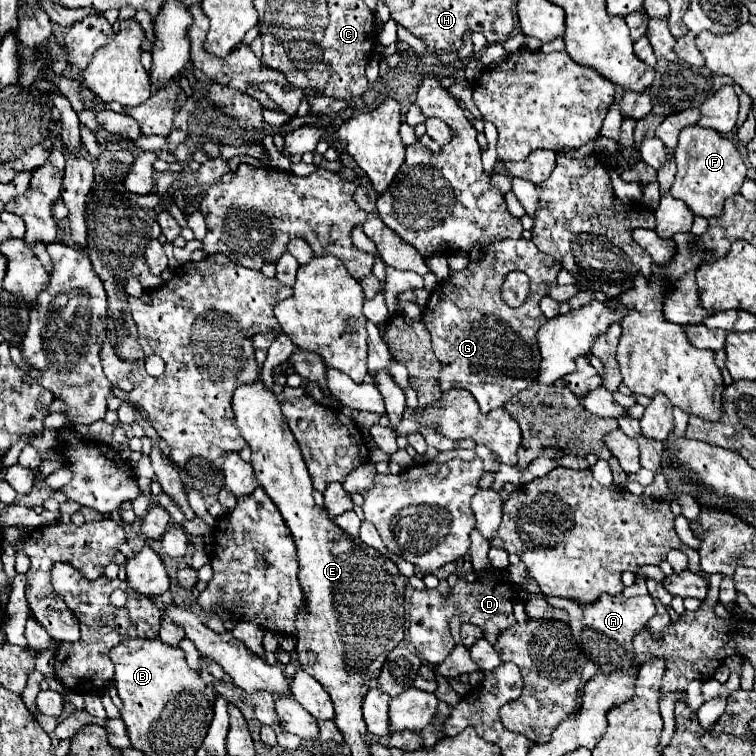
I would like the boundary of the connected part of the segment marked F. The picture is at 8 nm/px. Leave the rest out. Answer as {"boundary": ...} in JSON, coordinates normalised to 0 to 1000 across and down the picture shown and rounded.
{"boundary":[[[913,165],[899,173],[899,187],[897,187],[892,210],[894,210],[897,226],[886,255],[894,263],[902,263],[915,276],[918,284],[926,284],[934,290],[952,284],[958,266],[966,258],[974,258],[979,253],[981,239],[987,237],[987,218],[974,192],[963,181],[942,171],[931,171],[926,165]]]}

